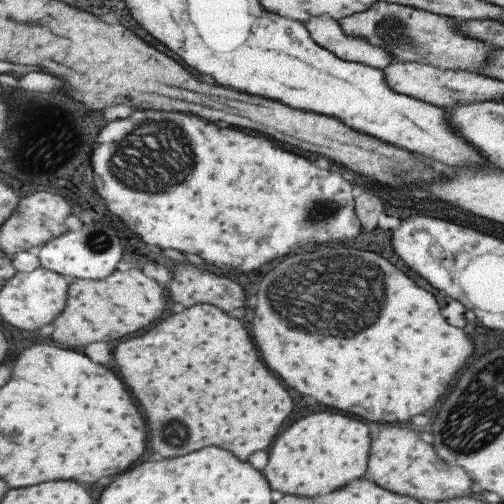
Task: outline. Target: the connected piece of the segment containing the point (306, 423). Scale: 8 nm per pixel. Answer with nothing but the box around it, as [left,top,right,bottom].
[265,412,369,496]

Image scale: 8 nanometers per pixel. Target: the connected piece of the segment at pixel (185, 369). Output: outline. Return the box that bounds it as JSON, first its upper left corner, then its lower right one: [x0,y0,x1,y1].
[115,304,295,460]

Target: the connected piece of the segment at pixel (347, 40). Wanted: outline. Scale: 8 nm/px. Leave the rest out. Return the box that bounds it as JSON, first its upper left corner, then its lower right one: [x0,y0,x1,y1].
[304,16,393,70]

